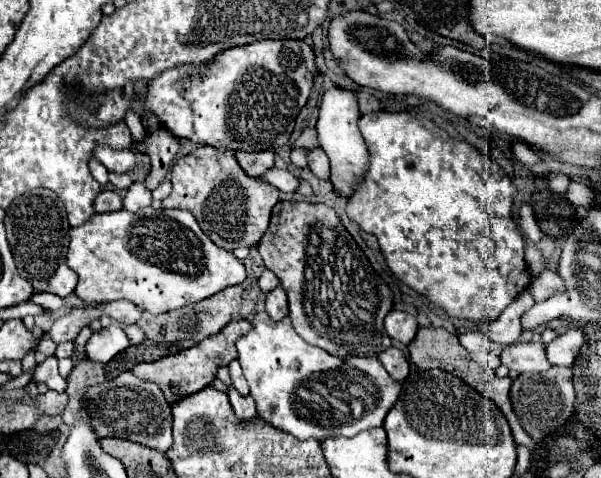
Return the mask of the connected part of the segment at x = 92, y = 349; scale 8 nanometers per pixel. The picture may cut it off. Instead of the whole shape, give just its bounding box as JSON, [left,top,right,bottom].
[86,322,130,364]

